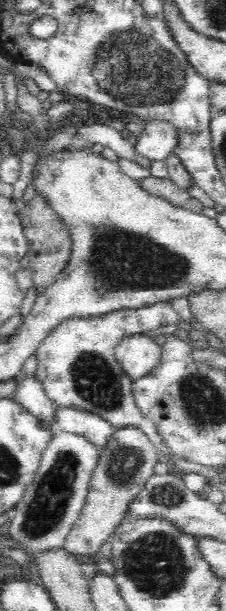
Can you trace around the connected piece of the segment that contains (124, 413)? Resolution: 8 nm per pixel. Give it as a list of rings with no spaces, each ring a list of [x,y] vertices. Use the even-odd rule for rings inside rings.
[[[171,301],[155,302],[142,308],[119,308],[108,314],[66,320],[40,343],[37,379],[44,384],[48,397],[65,406],[95,412],[108,420],[115,430],[132,426],[141,429],[165,456],[171,451],[157,436],[156,427],[146,421],[132,401],[132,381],[122,373],[115,358],[116,345],[126,336],[146,335],[167,322],[181,324]]]

